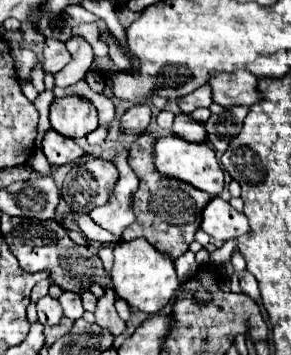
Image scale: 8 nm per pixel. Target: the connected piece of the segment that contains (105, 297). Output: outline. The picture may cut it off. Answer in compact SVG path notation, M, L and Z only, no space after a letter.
M104 286L104 294L98 298L94 316L96 316L96 322L98 322L102 328L110 330L114 336L120 336L120 334L126 330L126 322L116 314L114 298L116 298L114 288L106 288L106 286Z

